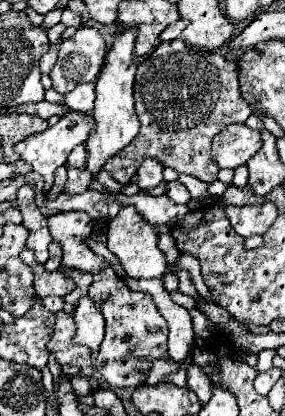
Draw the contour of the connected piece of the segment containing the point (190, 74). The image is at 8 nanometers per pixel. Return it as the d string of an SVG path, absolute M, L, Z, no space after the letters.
M183 40L173 42L161 42L153 54L149 54L139 66L135 76L135 110L141 120L141 130L137 138L121 150L121 154L115 154L105 164L105 170L121 184L129 184L133 174L137 172L137 166L145 158L157 158L165 166L191 174L207 184L217 180L219 166L213 160L211 154L211 142L213 138L229 124L245 122L251 116L249 104L239 94L239 66L233 60L227 60L225 56L217 52L199 52L187 46Z

